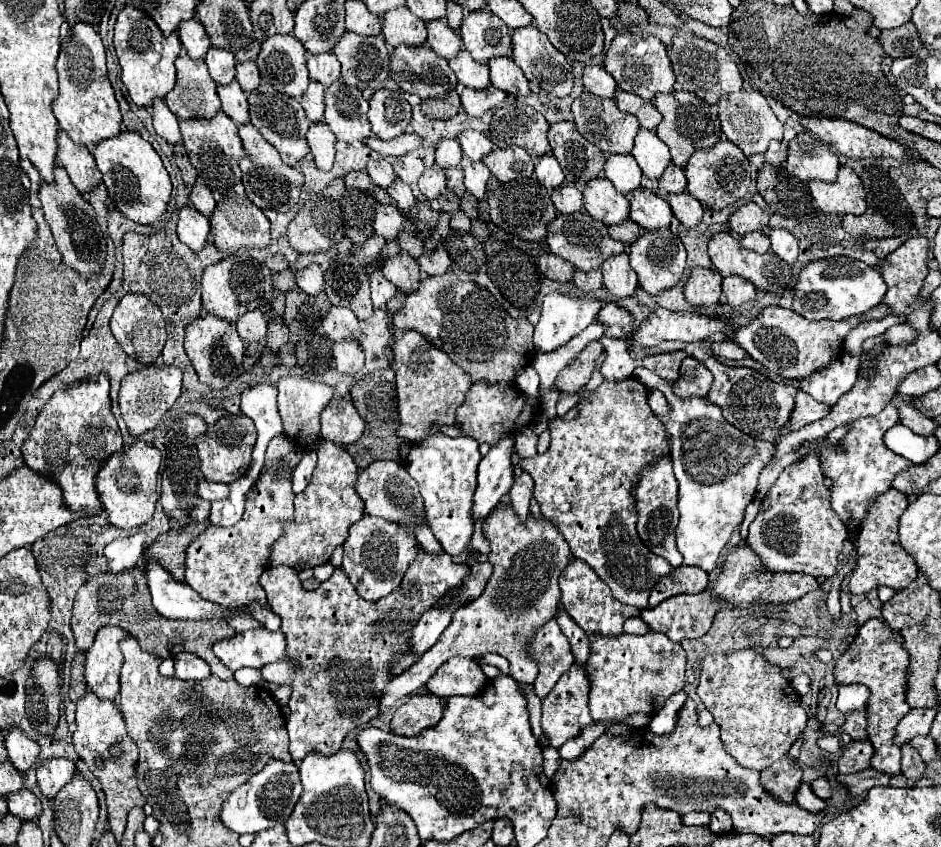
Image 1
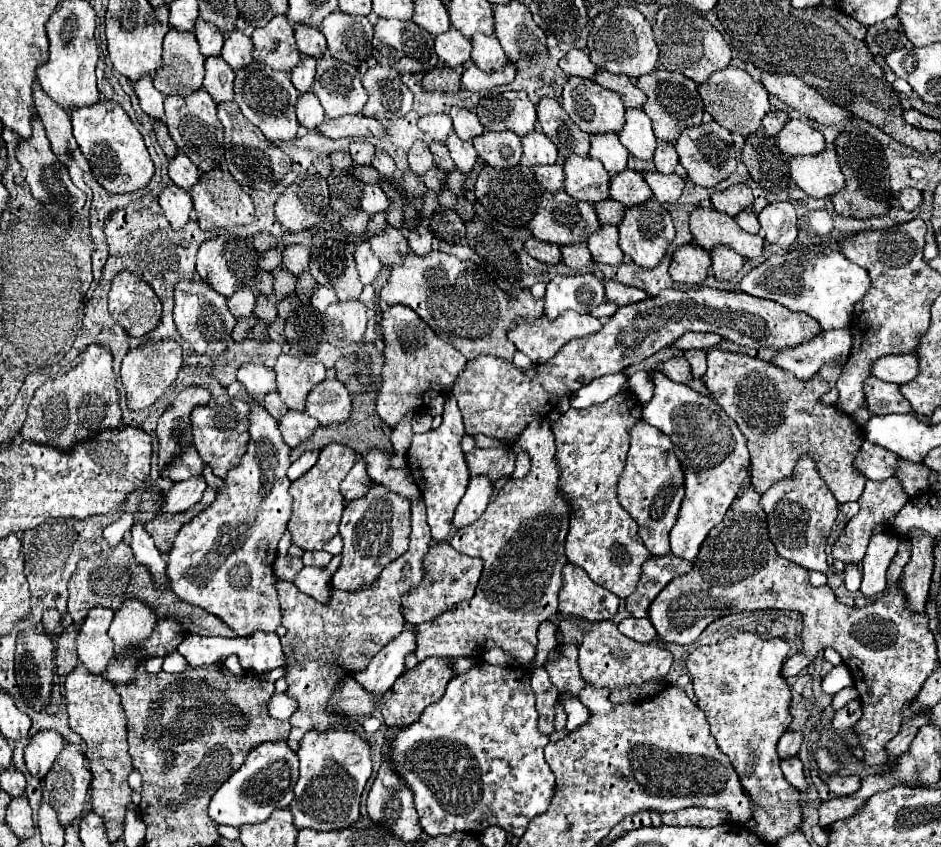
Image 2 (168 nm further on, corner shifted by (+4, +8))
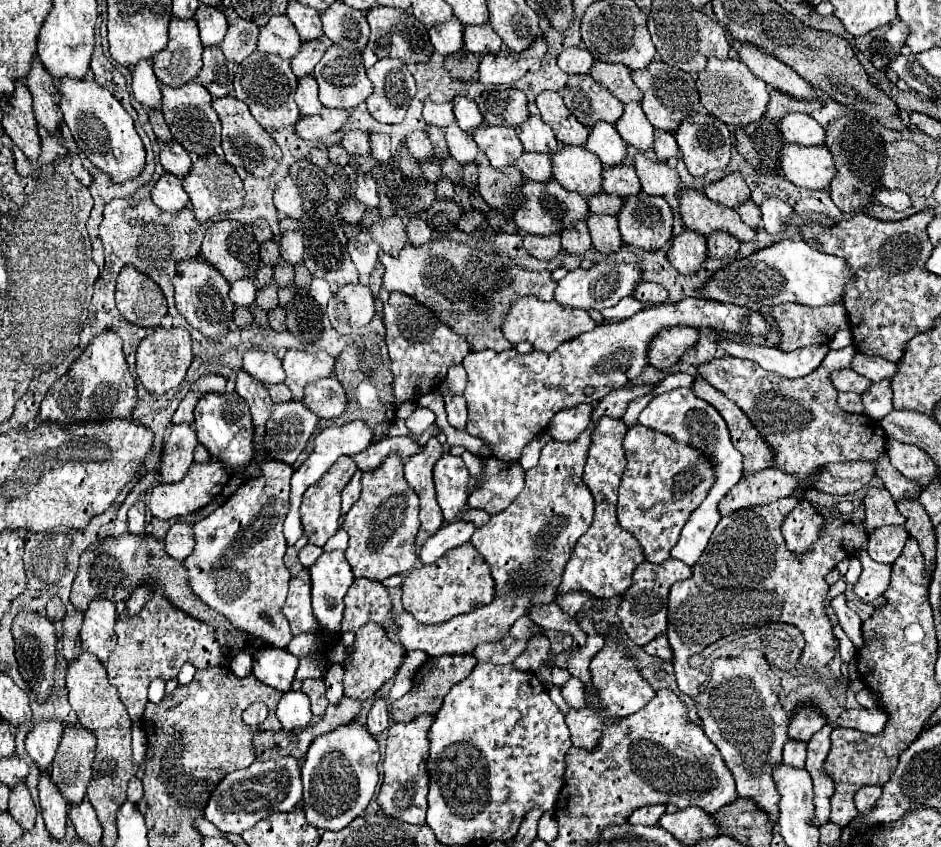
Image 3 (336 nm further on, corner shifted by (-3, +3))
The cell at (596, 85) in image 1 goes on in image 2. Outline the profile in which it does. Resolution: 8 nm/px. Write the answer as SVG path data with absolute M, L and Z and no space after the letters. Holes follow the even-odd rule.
M571 49L569 53L565 53L559 59L559 67L567 75L577 75L577 77L585 77L585 79L593 79L597 73L597 67L591 63L589 55L583 49Z

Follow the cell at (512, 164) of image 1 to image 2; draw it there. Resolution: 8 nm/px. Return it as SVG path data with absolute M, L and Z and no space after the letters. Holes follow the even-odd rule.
M485 131L473 139L473 145L491 167L511 167L521 159L521 139L513 131Z

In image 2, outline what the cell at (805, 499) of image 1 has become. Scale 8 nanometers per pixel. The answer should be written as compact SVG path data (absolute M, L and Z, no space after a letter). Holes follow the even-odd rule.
M809 455L801 457L795 471L797 473L791 479L777 483L767 493L763 493L761 505L763 505L763 509L767 513L767 521L769 521L769 537L781 557L785 557L809 571L825 573L827 585L835 591L843 581L841 577L830 571L825 549L827 549L829 531L837 519L839 505L837 505L833 493L829 493L829 489L825 487L825 481L821 481L821 477L815 469L815 463Z

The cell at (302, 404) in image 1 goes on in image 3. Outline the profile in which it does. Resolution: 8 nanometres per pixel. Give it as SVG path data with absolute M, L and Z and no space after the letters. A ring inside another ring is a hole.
M290 350L286 352L282 364L286 370L284 384L292 390L292 400L298 402L304 398L304 388L308 382L328 378L334 372L334 358L330 358L326 352Z

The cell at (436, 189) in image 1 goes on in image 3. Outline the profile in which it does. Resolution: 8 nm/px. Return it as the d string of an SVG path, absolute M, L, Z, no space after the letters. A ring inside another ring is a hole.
M416 130L412 134L408 134L406 138L406 146L408 146L408 152L410 156L414 156L418 162L424 162L424 160L432 160L434 152L432 152L432 144L428 140L428 134L422 132L422 130Z

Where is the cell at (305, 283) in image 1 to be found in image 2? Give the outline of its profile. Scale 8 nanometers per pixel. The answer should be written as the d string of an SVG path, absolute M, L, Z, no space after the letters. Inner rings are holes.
M289 245L283 249L283 263L293 273L299 275L301 271L309 269L309 251L303 245Z

